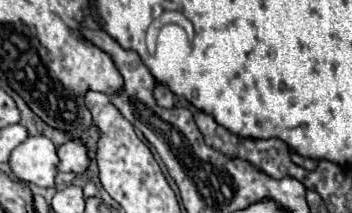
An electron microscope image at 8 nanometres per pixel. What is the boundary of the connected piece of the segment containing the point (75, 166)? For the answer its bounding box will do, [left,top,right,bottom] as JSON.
[57,140,87,174]

